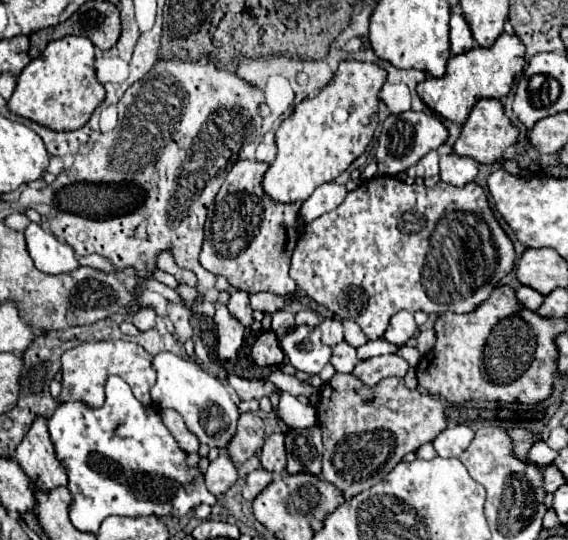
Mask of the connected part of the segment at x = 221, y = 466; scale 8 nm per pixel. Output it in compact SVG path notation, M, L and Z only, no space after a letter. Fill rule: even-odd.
M221 453L215 461L209 463L209 469L205 473L205 483L207 489L213 495L223 495L227 489L237 481L237 469L233 467L231 459L227 453Z

